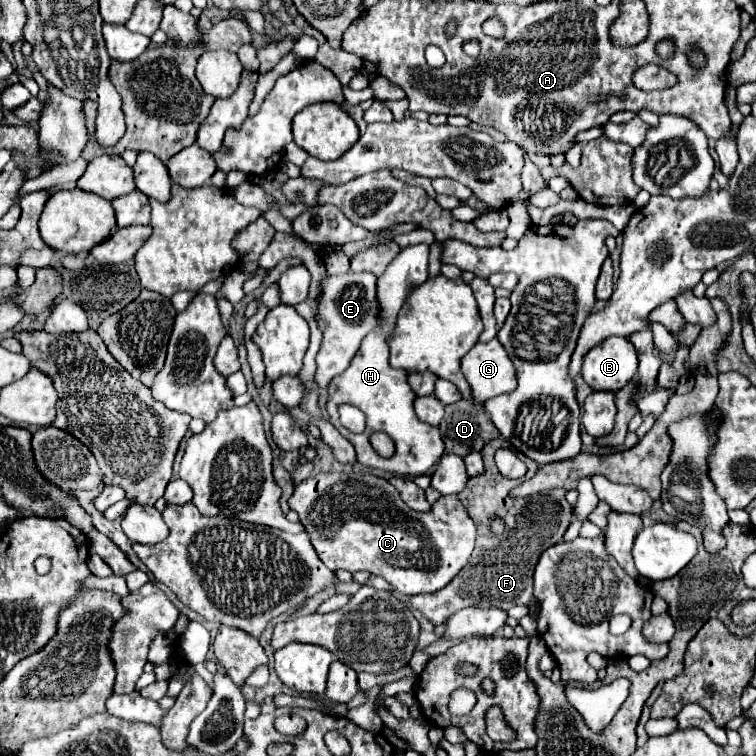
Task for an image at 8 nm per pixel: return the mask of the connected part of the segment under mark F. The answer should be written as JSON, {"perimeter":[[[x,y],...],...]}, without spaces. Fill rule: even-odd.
{"perimeter":[[[496,438],[494,442],[488,442],[484,446],[482,456],[484,464],[488,470],[480,478],[470,478],[468,486],[460,492],[460,500],[464,500],[464,506],[468,514],[472,514],[472,520],[478,526],[478,540],[476,548],[468,560],[468,564],[456,574],[456,578],[444,586],[438,592],[432,594],[418,594],[412,596],[412,608],[420,610],[432,624],[444,624],[452,614],[466,606],[482,606],[482,608],[500,608],[500,610],[510,610],[512,606],[524,604],[528,606],[534,592],[532,592],[532,576],[534,576],[534,566],[540,558],[540,554],[558,544],[568,528],[568,524],[574,518],[572,506],[566,502],[566,492],[564,490],[552,490],[544,496],[532,496],[532,498],[508,498],[508,492],[522,484],[526,478],[532,478],[538,470],[538,464],[526,456],[522,460],[526,462],[528,472],[520,480],[508,480],[504,478],[496,464],[494,464],[494,452],[498,448],[510,446],[504,438]],[[494,518],[504,520],[506,532],[502,536],[494,536],[490,530],[490,522]]]}

